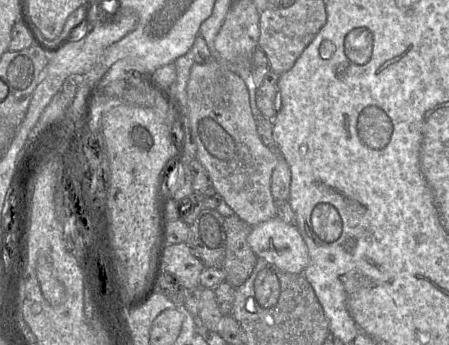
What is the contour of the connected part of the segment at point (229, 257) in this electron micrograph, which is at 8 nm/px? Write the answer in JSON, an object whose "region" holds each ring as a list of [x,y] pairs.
{"region":[[[236,214],[225,217],[226,256],[223,269],[234,288],[242,285],[252,274],[258,257],[248,243],[252,227]]]}

